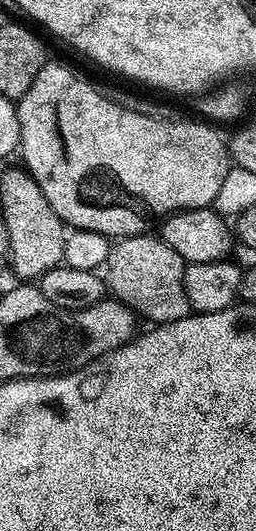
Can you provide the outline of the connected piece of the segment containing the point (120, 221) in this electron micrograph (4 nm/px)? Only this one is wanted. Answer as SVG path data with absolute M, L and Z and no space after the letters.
M47 60L40 68L40 72L36 72L36 80L32 80L32 88L28 88L28 92L24 92L24 96L17 99L16 105L18 108L18 141L20 155L22 154L23 158L21 161L25 169L29 170L36 180L36 184L40 184L40 192L44 192L44 200L52 204L52 212L56 212L56 216L60 216L60 220L74 230L96 232L111 240L145 234L151 229L150 221L153 218L162 220L171 214L178 213L179 210L207 209L216 200L216 194L232 167L227 139L225 137L222 139L212 127L205 126L202 122L169 122L166 118L153 118L150 114L129 110L128 107L121 106L120 103L113 102L110 98L105 98L88 79L81 78L72 67L65 66L62 62Z

